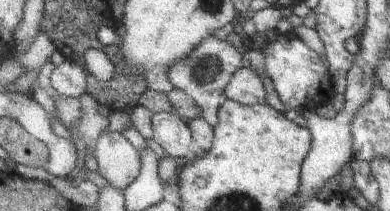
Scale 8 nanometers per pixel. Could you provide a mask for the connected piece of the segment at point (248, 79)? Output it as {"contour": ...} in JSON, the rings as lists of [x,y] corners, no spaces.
{"contour":[[[251,67],[239,70],[225,90],[229,100],[241,102],[244,106],[265,104],[268,89],[264,79]]]}

